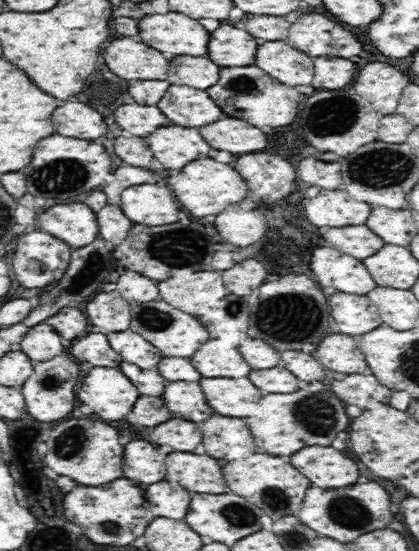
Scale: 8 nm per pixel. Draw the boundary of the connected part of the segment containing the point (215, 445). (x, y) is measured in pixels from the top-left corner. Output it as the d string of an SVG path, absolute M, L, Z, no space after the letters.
M215 415L199 425L203 433L203 445L215 459L243 459L255 453L255 439L243 419L231 419Z

